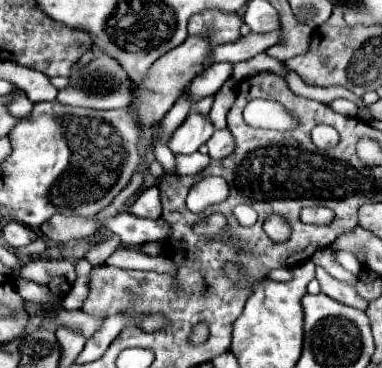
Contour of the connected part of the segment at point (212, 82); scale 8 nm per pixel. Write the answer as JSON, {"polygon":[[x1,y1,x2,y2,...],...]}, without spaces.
{"polygon":[[218,62,218,64,208,66,204,72,200,72,190,82,192,100,198,102,204,96,214,96,230,76,232,76,232,64,230,62]]}

